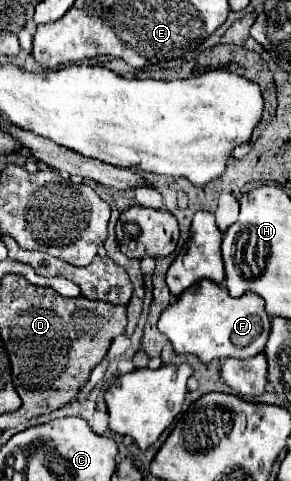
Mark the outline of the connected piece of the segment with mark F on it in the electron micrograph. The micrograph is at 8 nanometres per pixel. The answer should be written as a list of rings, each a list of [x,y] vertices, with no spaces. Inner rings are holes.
[[[201,280],[185,290],[175,304],[161,314],[159,330],[169,338],[177,354],[193,354],[203,364],[209,364],[215,358],[247,360],[261,354],[269,338],[271,320],[265,312],[263,298],[257,294],[231,298],[223,286],[211,280]]]

